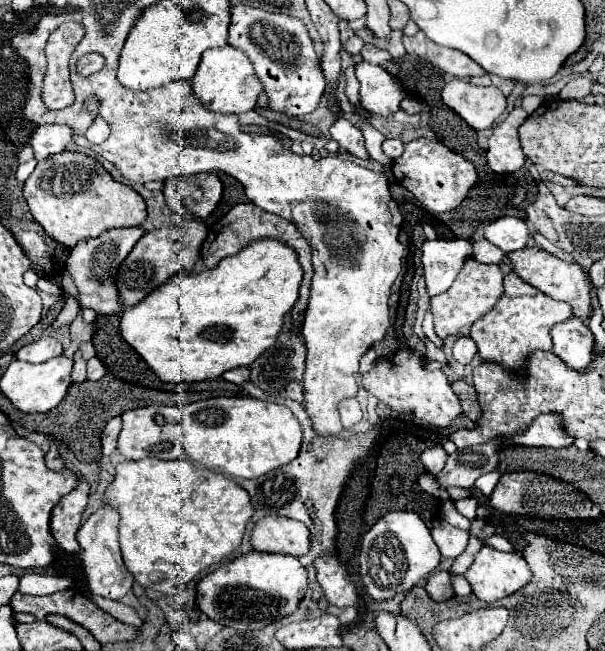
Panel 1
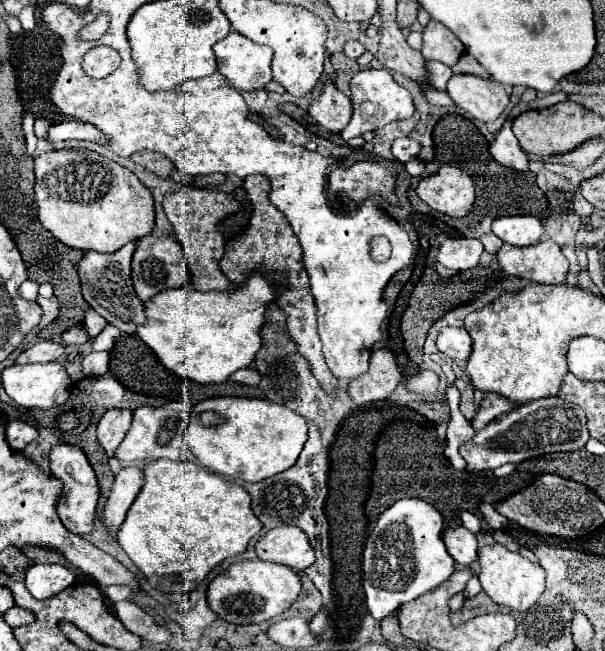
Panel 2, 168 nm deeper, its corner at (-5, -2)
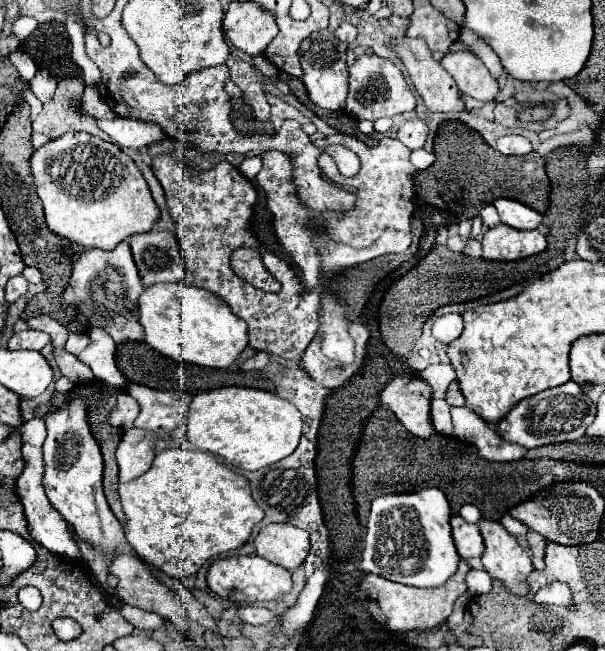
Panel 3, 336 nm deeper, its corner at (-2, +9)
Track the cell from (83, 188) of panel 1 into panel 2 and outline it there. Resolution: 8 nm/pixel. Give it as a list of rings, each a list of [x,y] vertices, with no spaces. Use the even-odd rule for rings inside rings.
[[[52,150],[36,160],[36,204],[40,224],[62,244],[112,254],[154,228],[152,192],[134,172],[90,150]]]

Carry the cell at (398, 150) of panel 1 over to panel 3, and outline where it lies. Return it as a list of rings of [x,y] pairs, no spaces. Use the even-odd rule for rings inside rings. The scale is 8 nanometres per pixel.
[[[413,117],[413,119],[407,119],[399,131],[397,131],[397,139],[409,147],[409,149],[421,149],[425,139],[427,139],[427,123],[421,121],[419,117]]]

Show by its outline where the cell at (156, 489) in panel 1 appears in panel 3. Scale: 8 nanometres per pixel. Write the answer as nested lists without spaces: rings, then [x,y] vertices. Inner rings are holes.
[[[169,447],[159,451],[151,469],[119,487],[119,495],[125,513],[125,539],[137,557],[143,563],[177,579],[195,575],[209,557],[245,545],[251,529],[263,519],[261,507],[253,501],[249,481],[245,481],[243,475],[233,473],[209,453],[183,447]]]

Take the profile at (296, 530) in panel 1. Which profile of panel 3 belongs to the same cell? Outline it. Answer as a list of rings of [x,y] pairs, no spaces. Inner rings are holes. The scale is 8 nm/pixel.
[[[271,523],[255,537],[257,555],[285,569],[299,567],[309,555],[309,533],[289,523]]]

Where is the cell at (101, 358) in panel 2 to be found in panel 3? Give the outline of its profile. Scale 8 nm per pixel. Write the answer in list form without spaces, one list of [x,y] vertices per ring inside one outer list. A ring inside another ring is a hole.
[[[71,333],[69,339],[67,339],[67,343],[65,343],[65,349],[67,349],[69,353],[77,355],[77,353],[81,353],[83,349],[87,349],[87,345],[89,345],[89,335],[87,335],[87,333]]]

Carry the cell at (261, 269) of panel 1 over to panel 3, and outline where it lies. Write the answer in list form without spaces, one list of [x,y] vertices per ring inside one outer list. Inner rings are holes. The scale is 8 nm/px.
[[[157,283],[147,287],[139,297],[139,325],[145,331],[145,341],[174,361],[199,365],[199,367],[211,367],[211,369],[227,369],[237,355],[247,347],[247,323],[243,319],[237,319],[229,305],[221,297],[217,297],[211,291],[191,287],[185,283]]]

